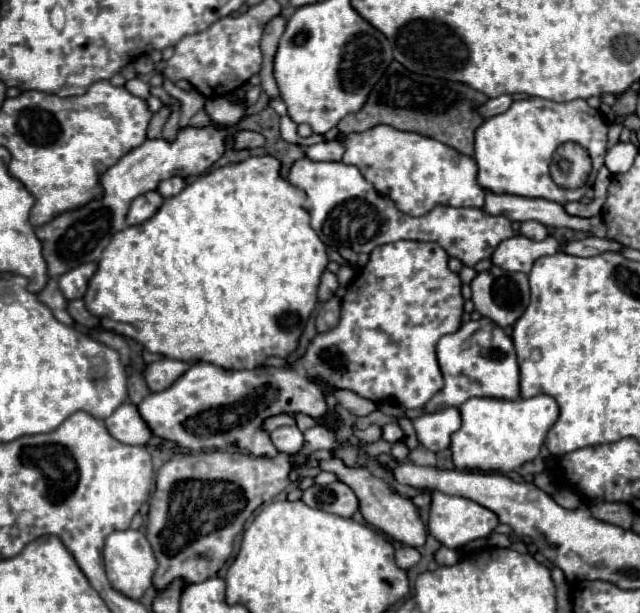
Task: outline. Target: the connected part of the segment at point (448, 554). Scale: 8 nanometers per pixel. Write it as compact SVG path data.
M441 546L434 557L439 565L454 565L459 561L458 552L445 546Z

